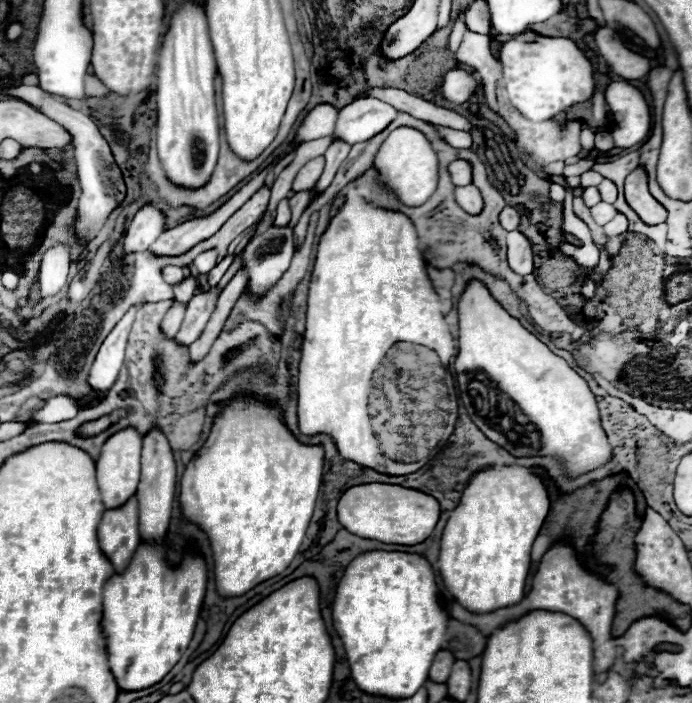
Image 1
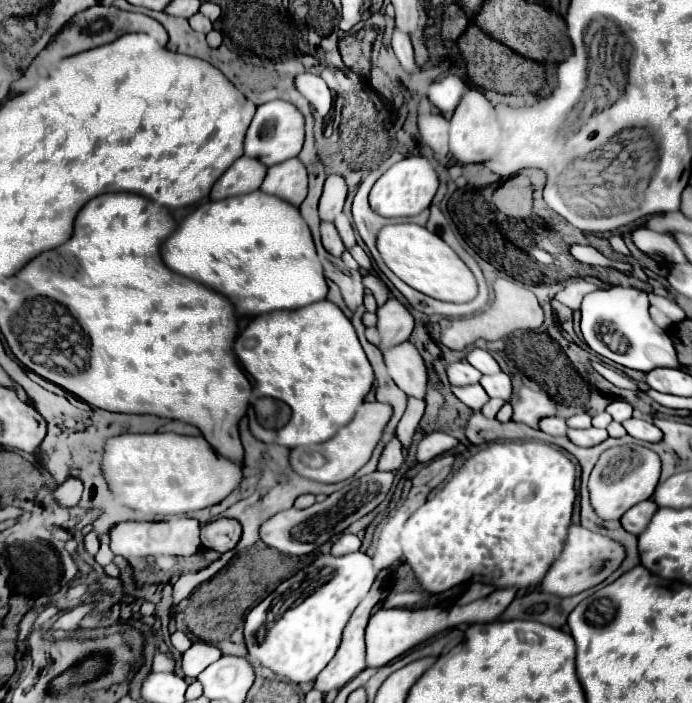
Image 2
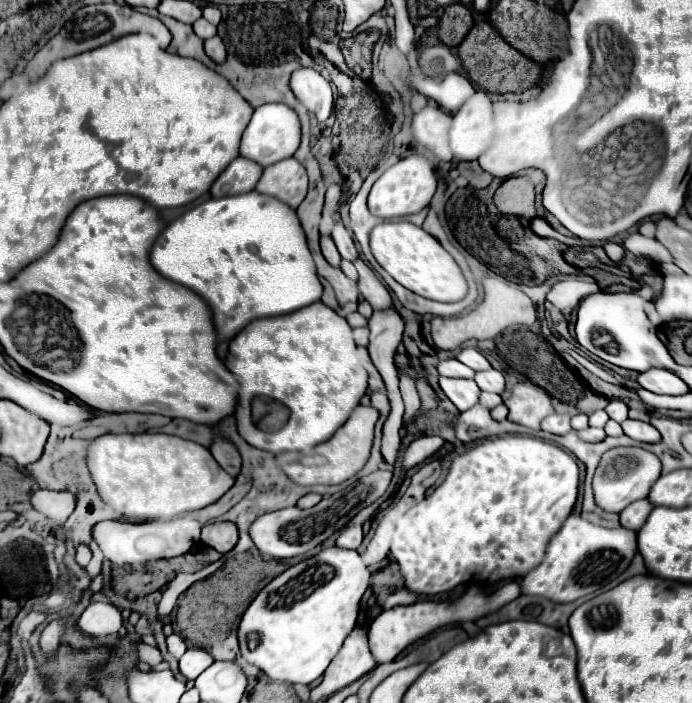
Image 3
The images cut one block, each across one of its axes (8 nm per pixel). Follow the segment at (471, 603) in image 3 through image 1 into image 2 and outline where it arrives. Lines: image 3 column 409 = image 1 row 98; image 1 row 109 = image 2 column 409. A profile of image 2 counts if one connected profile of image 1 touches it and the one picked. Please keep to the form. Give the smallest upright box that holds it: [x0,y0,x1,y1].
[366,588,518,668]

